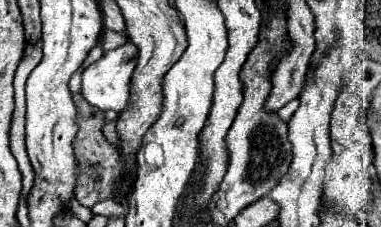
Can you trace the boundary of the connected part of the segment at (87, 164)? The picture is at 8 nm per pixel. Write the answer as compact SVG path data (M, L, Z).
M73 94L73 102L77 108L77 126L79 132L73 140L73 156L77 160L77 182L75 182L75 196L77 200L91 208L93 204L97 204L99 200L109 198L109 184L113 184L113 176L117 176L117 148L113 148L113 144L109 144L103 138L103 112L99 108L93 108L91 104L85 102L85 98L81 94Z

